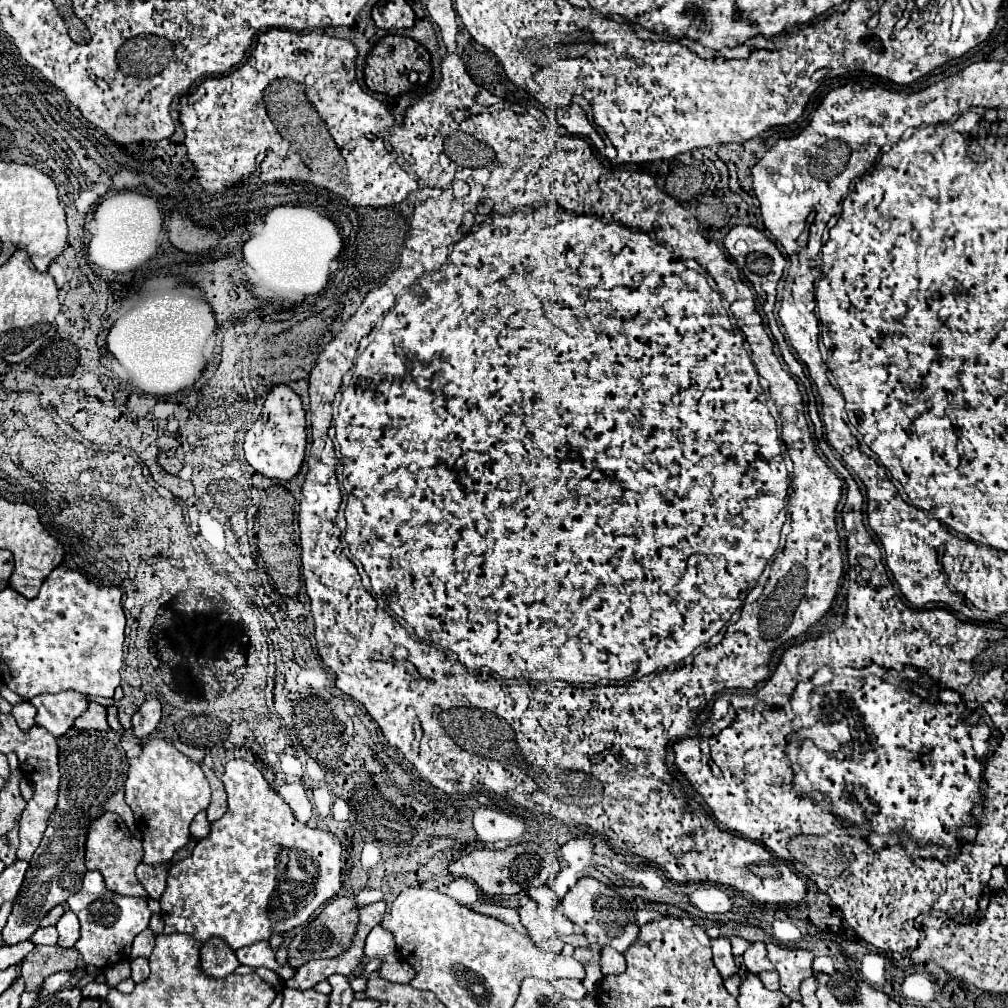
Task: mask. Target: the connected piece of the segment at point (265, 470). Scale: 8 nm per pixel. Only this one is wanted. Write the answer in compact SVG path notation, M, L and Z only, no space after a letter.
M287 385L273 387L265 399L261 417L255 421L255 425L245 433L245 457L247 463L261 475L277 481L289 481L293 479L301 465L307 445L307 433L305 433L305 411L301 407L301 399L295 391L291 391Z

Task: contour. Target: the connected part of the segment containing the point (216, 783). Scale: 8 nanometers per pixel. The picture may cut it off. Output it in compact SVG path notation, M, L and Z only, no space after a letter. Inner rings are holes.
M203 765L203 773L205 773L205 777L207 777L209 785L211 785L211 803L207 807L207 817L209 817L209 821L215 821L225 813L227 795L225 795L223 783L215 777L215 773L207 765Z

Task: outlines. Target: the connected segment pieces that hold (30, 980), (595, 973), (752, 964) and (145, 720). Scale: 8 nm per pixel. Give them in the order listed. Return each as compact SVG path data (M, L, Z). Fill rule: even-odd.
M35 945L35 949L21 961L21 979L25 981L25 991L37 991L43 983L43 979L51 973L59 971L73 971L77 967L77 951L73 949L63 949L59 945L47 947L47 945Z
M587 965L585 967L585 971L587 971L587 975L585 975L585 989L587 991L595 991L595 985L597 983L601 983L601 979L603 979L603 975L601 975L601 971L599 971L599 967L595 967L595 965Z
M753 943L745 953L743 953L743 965L747 967L749 973L757 975L761 971L773 971L773 963L767 959L767 949L765 943Z
M149 699L145 701L139 711L133 715L131 723L133 723L133 733L137 739L145 739L159 723L161 719L161 703L157 699Z

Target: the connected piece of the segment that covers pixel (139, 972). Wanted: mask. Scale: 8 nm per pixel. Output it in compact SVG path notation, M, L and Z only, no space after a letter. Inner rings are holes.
M133 959L131 961L131 979L135 981L135 983L141 983L141 981L145 981L149 977L149 963L147 963L147 959Z

